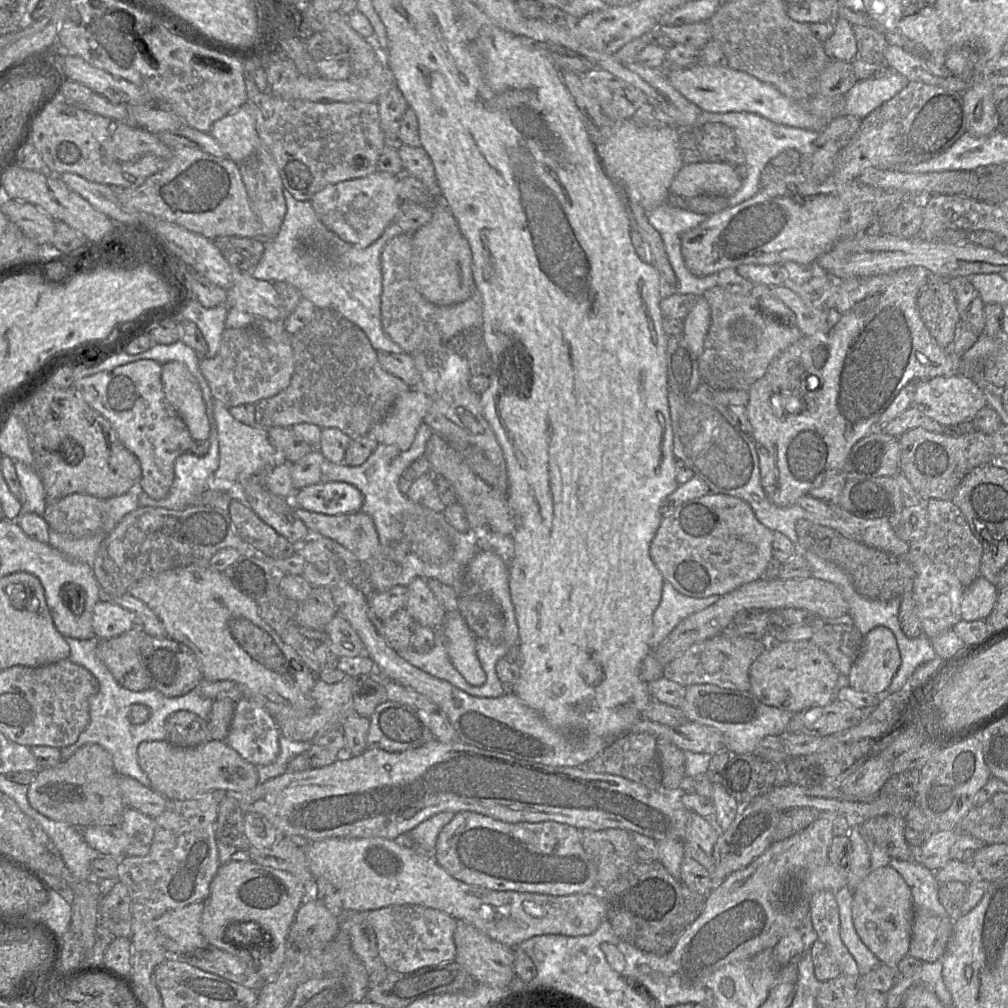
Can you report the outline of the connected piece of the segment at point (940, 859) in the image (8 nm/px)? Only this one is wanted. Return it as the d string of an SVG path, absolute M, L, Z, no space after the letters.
M959 828L933 833L918 850L914 850L914 859L928 869L937 871L949 860L950 849L962 832Z

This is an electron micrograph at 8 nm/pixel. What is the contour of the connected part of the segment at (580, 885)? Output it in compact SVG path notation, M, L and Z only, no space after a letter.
M458 812L439 833L434 859L453 878L495 891L551 896L595 891L597 867L583 849L581 830L555 821L508 823L476 812Z

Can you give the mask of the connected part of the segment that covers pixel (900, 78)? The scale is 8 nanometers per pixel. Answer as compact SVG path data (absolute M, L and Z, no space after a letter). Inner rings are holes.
M893 71L877 79L858 81L844 94L844 115L866 118L871 112L893 98L909 83L907 77Z

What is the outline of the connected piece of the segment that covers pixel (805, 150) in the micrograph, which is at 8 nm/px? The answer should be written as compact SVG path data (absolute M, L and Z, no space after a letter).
M702 111L696 127L701 127L706 123L720 122L731 127L735 134L737 145L744 151L747 163L747 176L742 179L741 187L729 199L729 206L741 203L760 190L760 177L766 165L782 151L792 148L797 150L802 158L808 157L813 151L813 143L819 132L777 124L756 113L751 112L724 112L714 113Z

